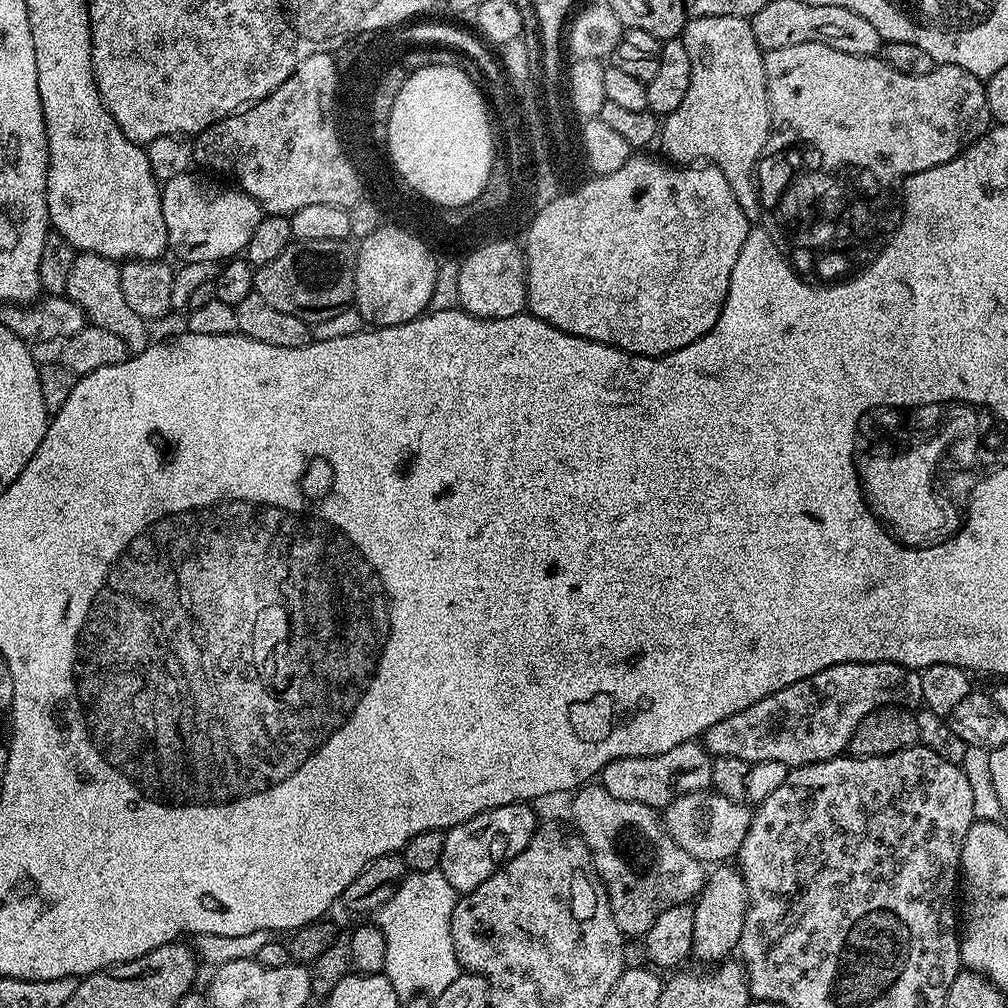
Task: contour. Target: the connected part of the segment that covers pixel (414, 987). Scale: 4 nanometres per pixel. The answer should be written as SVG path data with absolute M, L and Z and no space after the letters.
M438 870L435 872L409 872L400 883L400 888L375 913L374 923L382 930L382 938L386 938L386 966L383 975L388 977L390 986L394 986L394 994L401 1002L407 1002L423 994L435 998L462 974L462 969L452 941L452 915L458 894L450 882Z

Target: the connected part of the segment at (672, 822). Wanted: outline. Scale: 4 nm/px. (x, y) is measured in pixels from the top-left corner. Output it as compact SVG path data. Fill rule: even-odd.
M715 790L682 794L663 809L664 831L686 854L708 866L716 866L739 853L742 838L750 830L753 809L747 803L721 796Z

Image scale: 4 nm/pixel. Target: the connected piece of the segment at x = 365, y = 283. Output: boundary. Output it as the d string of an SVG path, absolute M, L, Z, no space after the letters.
M381 226L378 230L374 230L374 234L363 237L363 239L359 241L360 249L355 249L354 252L354 259L356 261L356 299L354 301L354 307L360 311L364 321L377 328L389 328L395 324L405 324L411 320L417 320L419 316L425 315L428 303L430 302L430 294L434 294L434 282L436 281L436 269L438 267L437 257L432 257L432 254L434 254L433 249L429 247L419 235L416 237L415 234L412 233L415 231L403 226L391 227L392 228Z

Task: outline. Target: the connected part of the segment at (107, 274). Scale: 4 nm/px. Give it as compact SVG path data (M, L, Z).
M81 252L77 255L74 266L70 270L70 278L66 282L66 295L74 300L85 314L87 323L93 328L110 330L110 334L118 334L122 342L133 352L138 353L149 347L149 321L143 320L126 302L126 294L122 294L120 285L120 264L107 260L93 252Z

